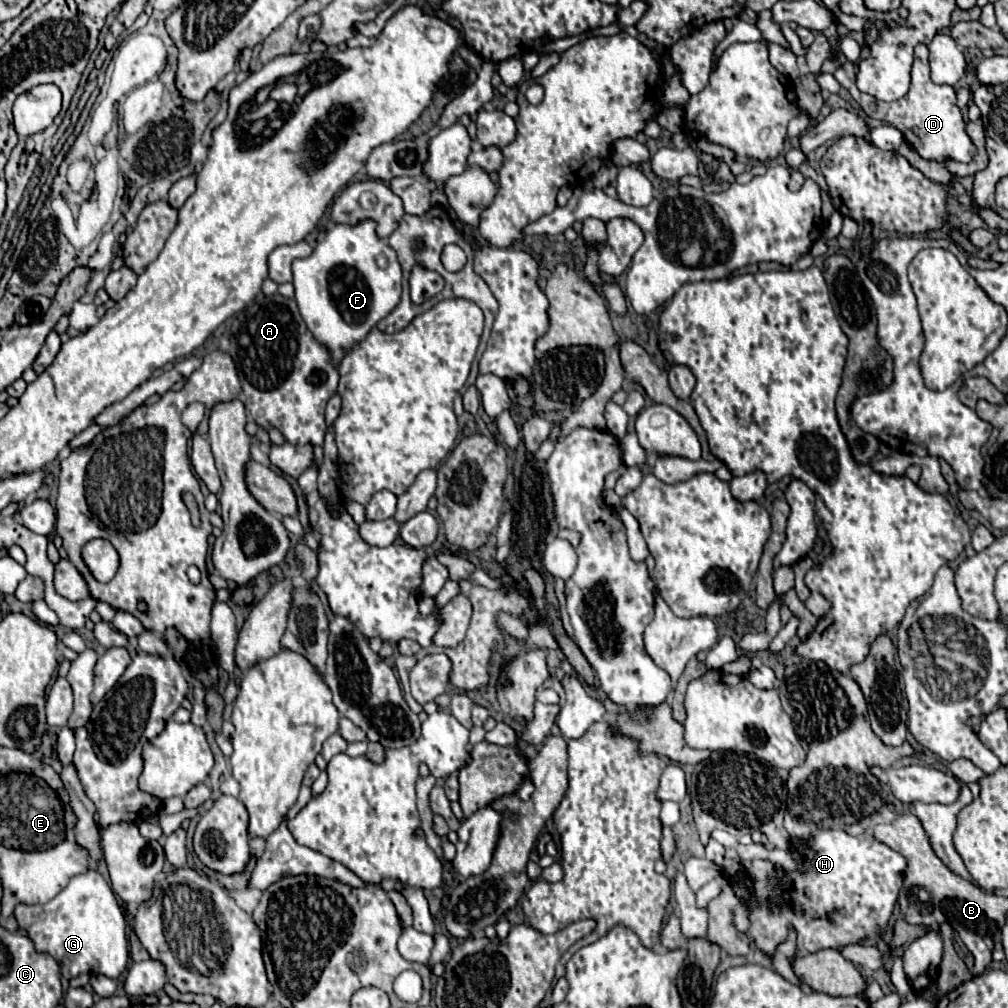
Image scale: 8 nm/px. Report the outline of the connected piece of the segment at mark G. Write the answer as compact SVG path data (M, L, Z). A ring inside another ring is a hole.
M90 868L86 874L74 876L68 886L48 904L20 904L14 910L14 916L18 926L28 932L36 952L54 956L62 972L70 972L72 976L82 972L98 972L108 978L118 978L126 970L126 918L110 884L94 868Z

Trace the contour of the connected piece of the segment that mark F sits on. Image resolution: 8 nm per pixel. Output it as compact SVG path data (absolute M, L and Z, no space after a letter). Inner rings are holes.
M364 220L358 226L350 228L348 224L336 224L324 240L318 242L314 252L308 258L300 258L292 262L292 274L294 274L294 292L300 316L304 318L308 330L314 334L314 338L328 350L330 362L334 366L340 364L340 360L356 346L360 344L368 332L386 318L400 302L402 294L402 270L396 260L396 252L388 248L378 236L376 236L376 224L372 220ZM386 256L386 266L378 266L376 258Z

